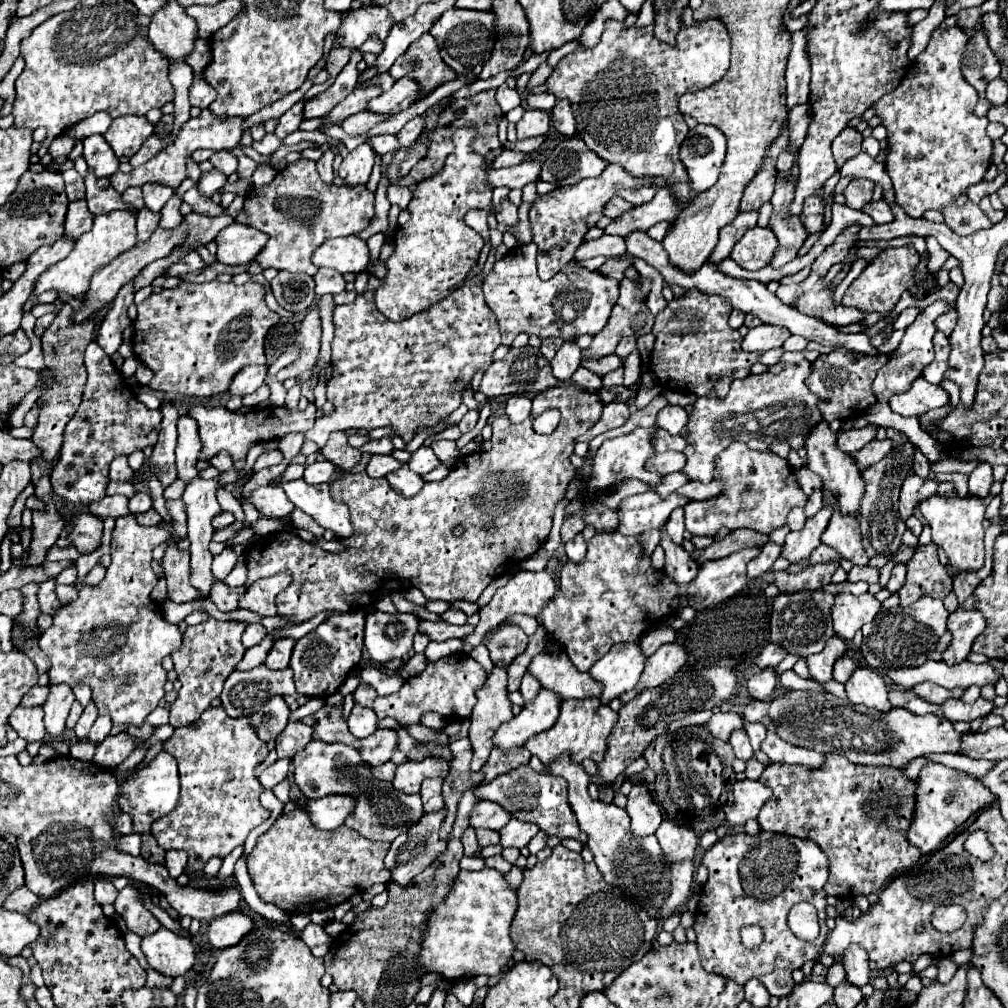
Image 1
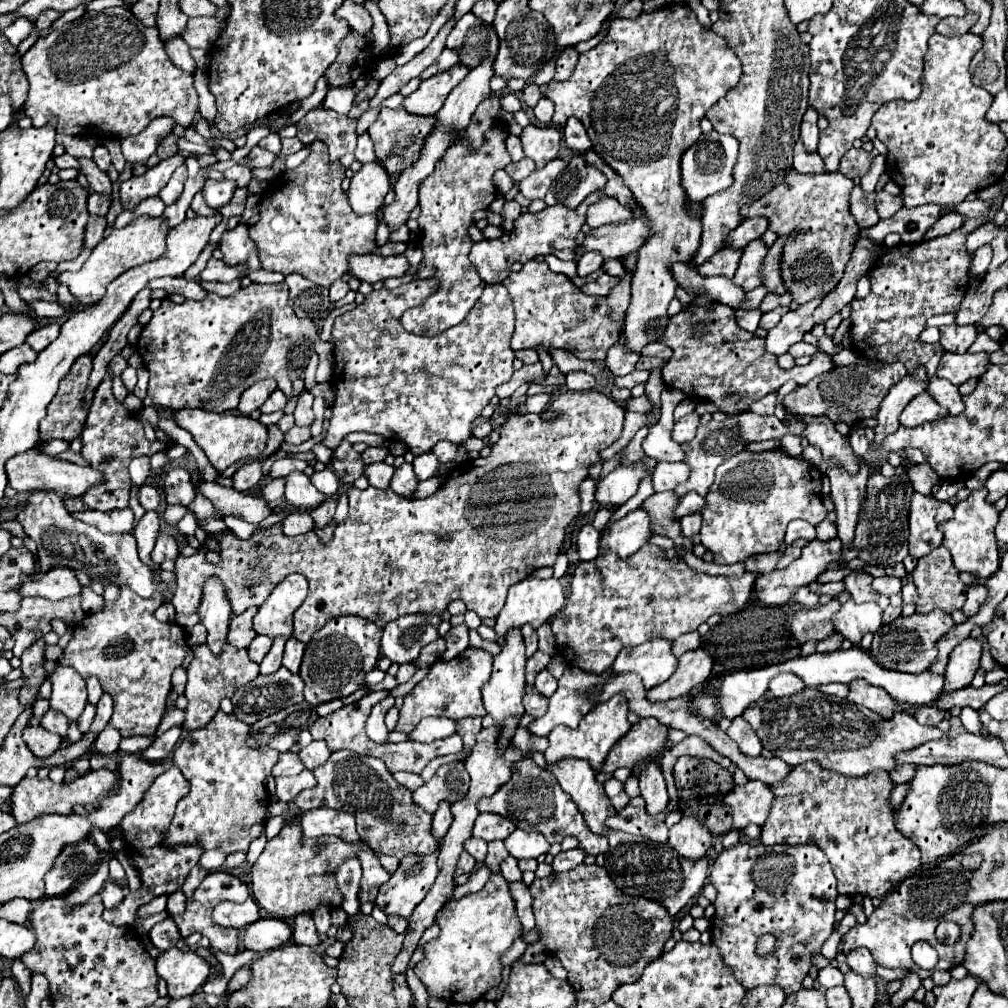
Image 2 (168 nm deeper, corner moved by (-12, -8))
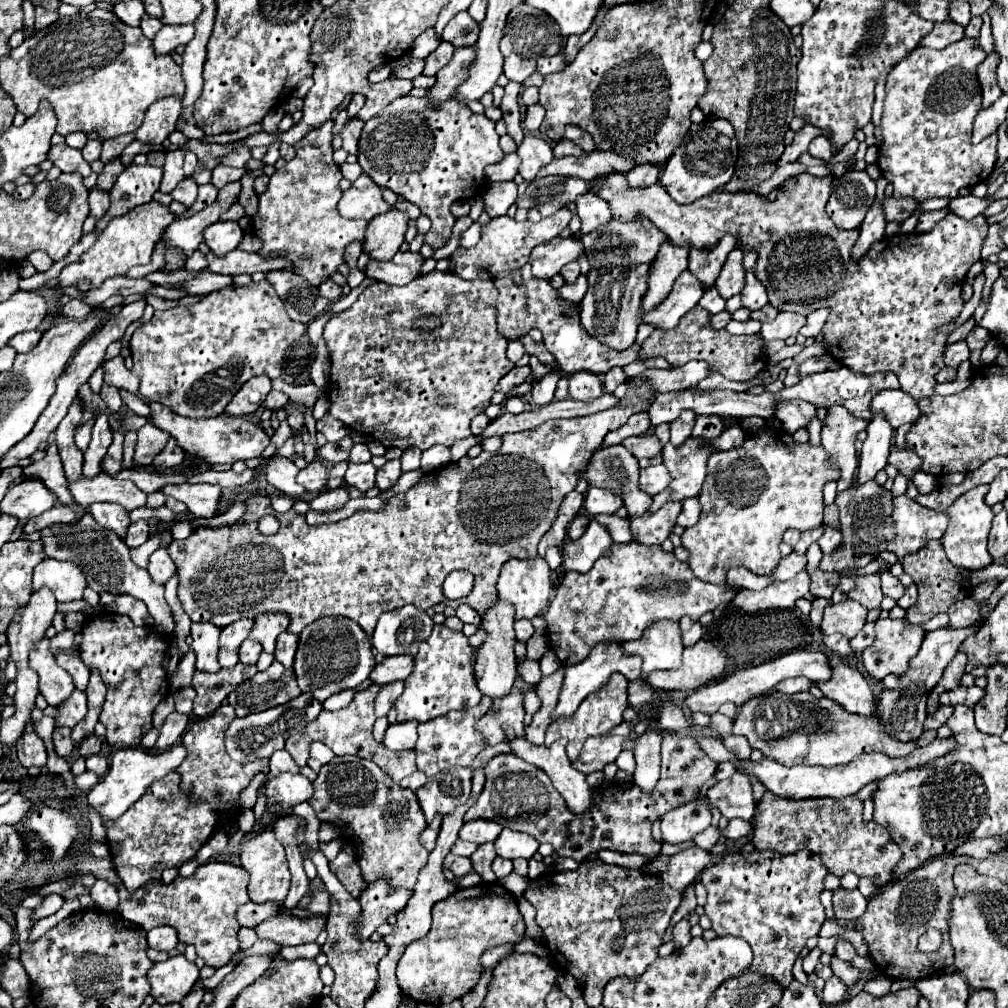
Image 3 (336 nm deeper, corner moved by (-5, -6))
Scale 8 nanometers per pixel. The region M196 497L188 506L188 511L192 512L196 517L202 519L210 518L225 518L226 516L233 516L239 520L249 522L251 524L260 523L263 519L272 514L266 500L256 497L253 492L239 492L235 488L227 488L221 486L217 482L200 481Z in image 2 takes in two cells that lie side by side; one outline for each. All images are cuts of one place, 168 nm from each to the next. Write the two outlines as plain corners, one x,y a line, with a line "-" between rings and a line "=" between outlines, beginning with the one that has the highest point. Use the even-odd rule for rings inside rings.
200,481
197,492
210,500
217,510
217,518
233,516
251,524
260,523
272,514
266,500
256,497
253,492
239,492
235,488
221,486
217,482
=
198,492
191,505
188,506
188,511
196,515
200,520
217,518
217,510
214,509
214,504
211,504
210,500
207,500

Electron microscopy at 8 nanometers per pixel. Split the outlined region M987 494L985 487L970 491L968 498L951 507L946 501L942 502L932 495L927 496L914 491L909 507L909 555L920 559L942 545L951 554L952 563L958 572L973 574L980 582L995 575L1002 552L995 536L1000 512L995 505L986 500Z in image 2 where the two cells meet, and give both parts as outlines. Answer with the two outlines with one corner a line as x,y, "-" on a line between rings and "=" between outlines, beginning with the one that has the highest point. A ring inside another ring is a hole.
987,488
970,491
969,497
959,501
954,507
951,520
943,521
938,526
943,533
942,546
952,556
952,563
958,572
967,572
976,576
980,582
995,575
1000,565
1001,548
998,545
995,528
1000,512
995,505
986,500
=
914,491
909,507
909,555
920,559
941,546
944,537
938,526
953,515
954,507
948,502

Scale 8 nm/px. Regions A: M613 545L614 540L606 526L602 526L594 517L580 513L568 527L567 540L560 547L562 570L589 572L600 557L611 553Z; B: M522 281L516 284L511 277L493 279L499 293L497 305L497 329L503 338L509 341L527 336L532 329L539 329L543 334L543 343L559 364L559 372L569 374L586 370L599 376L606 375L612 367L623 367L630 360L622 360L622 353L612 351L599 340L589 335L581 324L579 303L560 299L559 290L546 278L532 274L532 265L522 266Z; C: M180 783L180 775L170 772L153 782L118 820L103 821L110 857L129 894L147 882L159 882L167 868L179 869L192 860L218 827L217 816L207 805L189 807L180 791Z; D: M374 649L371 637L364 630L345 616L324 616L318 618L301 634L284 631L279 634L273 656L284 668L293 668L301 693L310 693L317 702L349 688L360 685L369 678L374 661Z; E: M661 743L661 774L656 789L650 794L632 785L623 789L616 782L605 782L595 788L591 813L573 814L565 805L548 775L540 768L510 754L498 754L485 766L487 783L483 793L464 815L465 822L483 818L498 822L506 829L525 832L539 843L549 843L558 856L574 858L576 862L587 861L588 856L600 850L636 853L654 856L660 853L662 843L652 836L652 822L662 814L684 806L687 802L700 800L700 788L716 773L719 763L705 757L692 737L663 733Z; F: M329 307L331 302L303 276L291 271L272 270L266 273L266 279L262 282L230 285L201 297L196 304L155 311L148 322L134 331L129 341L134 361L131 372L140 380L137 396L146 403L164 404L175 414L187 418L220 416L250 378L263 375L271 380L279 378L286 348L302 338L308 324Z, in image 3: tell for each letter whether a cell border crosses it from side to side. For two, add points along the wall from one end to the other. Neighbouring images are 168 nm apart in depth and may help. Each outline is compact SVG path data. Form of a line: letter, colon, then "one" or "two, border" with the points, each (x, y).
A: two, border (591, 517), (587, 527), (577, 538), (567, 537)
B: one
C: one
D: two, border (299, 635), (292, 662), (293, 667)
E: one
F: two, border (265, 280), (271, 283), (283, 303), (285, 312), (293, 320), (302, 321), (307, 325)

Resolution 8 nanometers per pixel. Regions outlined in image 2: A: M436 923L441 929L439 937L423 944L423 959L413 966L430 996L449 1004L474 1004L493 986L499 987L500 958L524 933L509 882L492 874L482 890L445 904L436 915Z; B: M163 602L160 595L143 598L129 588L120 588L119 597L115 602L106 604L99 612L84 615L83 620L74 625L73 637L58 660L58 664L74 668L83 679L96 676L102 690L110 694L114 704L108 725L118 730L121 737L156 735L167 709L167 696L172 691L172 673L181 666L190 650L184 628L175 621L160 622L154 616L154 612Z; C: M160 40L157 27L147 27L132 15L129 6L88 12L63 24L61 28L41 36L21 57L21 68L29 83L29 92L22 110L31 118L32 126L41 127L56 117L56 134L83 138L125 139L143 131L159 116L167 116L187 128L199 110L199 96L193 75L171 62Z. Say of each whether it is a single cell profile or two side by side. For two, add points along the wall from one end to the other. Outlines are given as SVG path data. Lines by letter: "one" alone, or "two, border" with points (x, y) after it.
A: one
B: one
C: one

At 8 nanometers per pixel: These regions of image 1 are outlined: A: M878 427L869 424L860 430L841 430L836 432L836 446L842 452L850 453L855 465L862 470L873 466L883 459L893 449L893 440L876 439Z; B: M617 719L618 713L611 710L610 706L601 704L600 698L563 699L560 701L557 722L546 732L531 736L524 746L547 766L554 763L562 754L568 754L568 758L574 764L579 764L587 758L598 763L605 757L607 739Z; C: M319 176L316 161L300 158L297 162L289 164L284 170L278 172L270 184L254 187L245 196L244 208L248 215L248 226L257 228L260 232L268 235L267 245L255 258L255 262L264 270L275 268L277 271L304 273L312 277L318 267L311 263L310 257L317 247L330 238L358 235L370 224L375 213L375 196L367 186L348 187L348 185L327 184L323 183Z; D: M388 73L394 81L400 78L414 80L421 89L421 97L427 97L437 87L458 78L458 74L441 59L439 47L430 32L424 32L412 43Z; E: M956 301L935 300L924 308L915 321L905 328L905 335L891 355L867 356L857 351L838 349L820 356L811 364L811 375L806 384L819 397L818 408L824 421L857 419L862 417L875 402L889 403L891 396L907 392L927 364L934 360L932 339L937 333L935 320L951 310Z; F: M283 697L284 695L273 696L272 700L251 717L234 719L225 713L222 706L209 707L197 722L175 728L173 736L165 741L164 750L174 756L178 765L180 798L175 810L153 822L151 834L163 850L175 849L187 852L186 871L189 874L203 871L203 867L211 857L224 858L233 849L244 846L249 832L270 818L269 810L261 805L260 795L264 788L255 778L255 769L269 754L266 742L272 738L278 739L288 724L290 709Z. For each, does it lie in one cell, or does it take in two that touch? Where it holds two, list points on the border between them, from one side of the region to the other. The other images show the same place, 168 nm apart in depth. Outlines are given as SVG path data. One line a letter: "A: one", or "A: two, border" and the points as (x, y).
A: two, border (875, 439), (872, 439), (858, 450), (849, 452)
B: one
C: one
D: one
E: two, border (890, 355), (889, 359), (876, 372), (876, 376), (872, 381), (872, 391), (878, 400)
F: two, border (250, 717), (249, 719), (254, 726), (255, 734), (265, 742)

